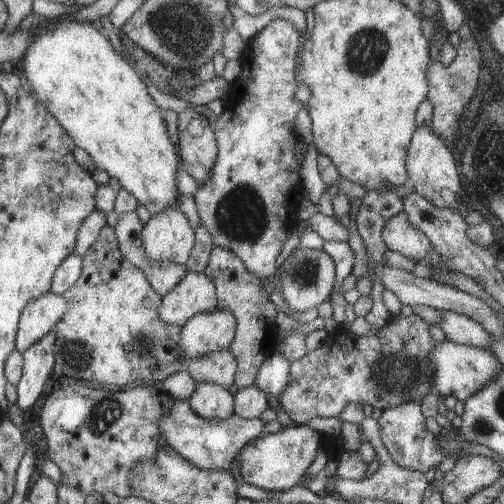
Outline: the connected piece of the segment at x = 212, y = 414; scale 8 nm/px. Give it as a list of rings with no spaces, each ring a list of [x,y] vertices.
[[[200,382],[188,399],[192,410],[206,420],[226,420],[234,413],[234,398],[220,384]]]

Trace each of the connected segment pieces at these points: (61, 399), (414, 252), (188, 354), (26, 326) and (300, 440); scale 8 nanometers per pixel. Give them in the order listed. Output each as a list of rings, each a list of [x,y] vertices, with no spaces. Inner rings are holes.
[[[82,384],[65,386],[48,396],[40,414],[40,424],[46,435],[48,458],[56,463],[62,472],[60,485],[68,485],[79,489],[87,497],[90,494],[114,492],[120,499],[132,497],[132,484],[128,484],[128,476],[136,464],[144,462],[140,456],[152,460],[152,450],[158,448],[160,418],[170,412],[175,398],[166,391],[160,392],[154,386],[136,386],[129,389],[88,388]]]
[[[404,210],[388,218],[382,234],[388,249],[417,263],[424,260],[424,256],[435,248],[422,230],[412,226]]]
[[[228,310],[200,312],[182,327],[180,352],[189,363],[200,356],[231,347],[238,330],[236,316]]]
[[[51,290],[38,298],[32,298],[20,316],[15,348],[22,353],[27,351],[32,344],[46,336],[66,312],[68,301]]]
[[[306,425],[285,428],[276,433],[268,433],[263,437],[248,442],[238,454],[234,463],[238,464],[243,480],[268,492],[280,492],[298,485],[308,466],[318,456],[321,446],[335,445],[340,438],[330,437],[328,440]]]

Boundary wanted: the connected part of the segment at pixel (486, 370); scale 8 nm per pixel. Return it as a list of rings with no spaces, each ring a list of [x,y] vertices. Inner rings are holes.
[[[445,338],[436,342],[436,348],[432,350],[432,362],[436,364],[436,376],[434,376],[433,390],[442,396],[455,396],[460,402],[470,399],[480,388],[496,380],[502,372],[502,364],[490,350],[468,346],[468,344],[456,344]]]

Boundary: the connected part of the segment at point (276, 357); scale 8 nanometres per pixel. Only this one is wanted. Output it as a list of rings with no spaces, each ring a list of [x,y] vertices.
[[[281,352],[272,353],[260,367],[255,384],[269,396],[279,398],[288,383],[291,362]]]

